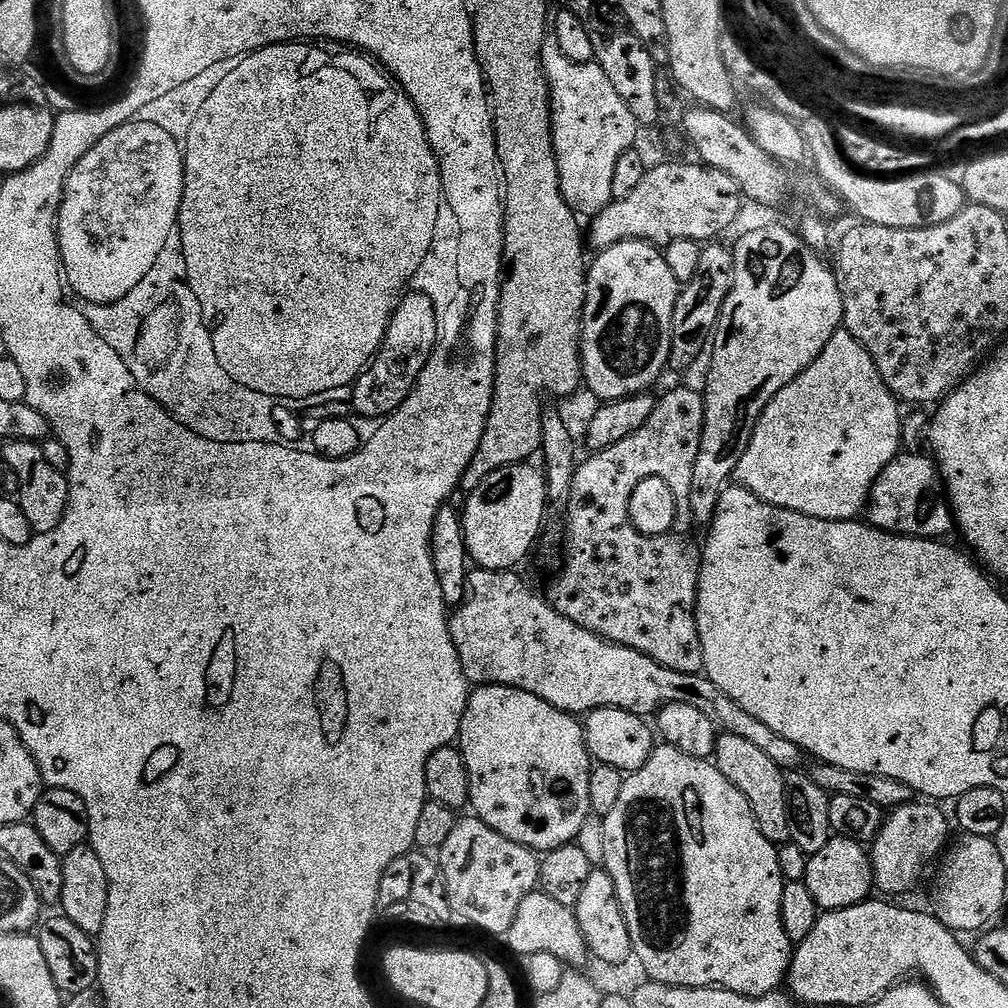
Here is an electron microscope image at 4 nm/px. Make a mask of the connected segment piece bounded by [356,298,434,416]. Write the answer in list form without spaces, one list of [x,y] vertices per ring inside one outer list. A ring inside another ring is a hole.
[[[420,298],[408,300],[402,306],[400,314],[396,316],[396,322],[390,328],[384,352],[382,352],[380,360],[376,362],[376,368],[362,380],[362,386],[358,388],[357,407],[373,416],[380,412],[386,414],[386,410],[395,412],[402,401],[409,396],[410,384],[412,384],[416,372],[420,370],[420,366],[424,364],[424,360],[432,348],[432,342],[434,342],[434,316],[432,316],[430,304]]]

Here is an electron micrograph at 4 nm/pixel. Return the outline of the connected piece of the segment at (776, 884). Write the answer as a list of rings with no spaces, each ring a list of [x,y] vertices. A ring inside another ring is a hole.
[[[661,743],[653,747],[650,758],[642,770],[631,773],[622,786],[622,794],[614,805],[614,810],[603,817],[604,824],[604,864],[603,867],[614,878],[618,890],[618,902],[630,930],[630,942],[635,959],[640,959],[642,967],[648,971],[647,979],[658,984],[669,984],[675,988],[725,988],[727,992],[743,996],[765,996],[777,991],[788,979],[788,967],[792,965],[794,945],[786,938],[782,926],[782,890],[785,878],[778,866],[778,848],[762,834],[750,810],[750,802],[723,776],[708,760],[690,758],[674,746]]]

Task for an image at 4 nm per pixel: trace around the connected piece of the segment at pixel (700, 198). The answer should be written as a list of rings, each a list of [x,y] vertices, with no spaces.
[[[665,162],[658,165],[656,168],[649,168],[645,176],[642,178],[642,182],[631,191],[630,194],[622,198],[621,200],[613,199],[612,203],[606,205],[606,207],[599,212],[596,216],[591,217],[590,224],[592,224],[592,236],[590,232],[590,240],[596,244],[596,246],[607,246],[609,244],[617,244],[623,240],[649,240],[651,244],[657,246],[667,246],[670,242],[675,240],[694,240],[697,242],[712,242],[717,238],[723,237],[730,226],[734,218],[738,217],[740,205],[742,203],[742,193],[738,182],[734,182],[734,178],[730,178],[730,174],[722,174],[722,170],[714,170],[699,162],[693,162],[693,164],[671,164],[671,162]]]

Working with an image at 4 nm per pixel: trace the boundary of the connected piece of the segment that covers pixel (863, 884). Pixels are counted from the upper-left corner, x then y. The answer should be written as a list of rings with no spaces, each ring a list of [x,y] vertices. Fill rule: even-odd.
[[[833,835],[826,846],[822,846],[822,850],[809,855],[802,882],[810,894],[814,894],[814,902],[824,912],[837,912],[839,908],[863,904],[874,892],[869,849],[858,842],[850,842],[850,838]]]

